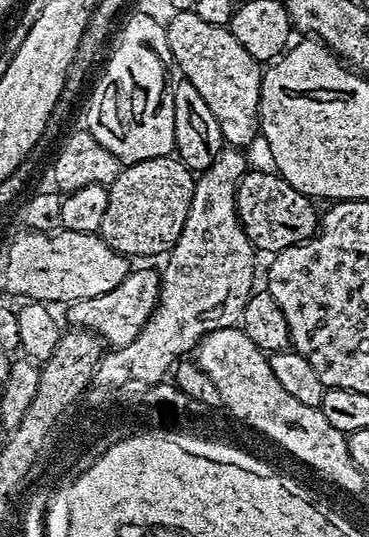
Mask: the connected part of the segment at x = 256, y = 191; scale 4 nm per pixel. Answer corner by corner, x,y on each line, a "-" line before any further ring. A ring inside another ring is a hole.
247,170
239,182
237,195
238,217
243,231
254,248
262,253
288,249
288,245
311,239
320,226
316,211
314,215
315,200
288,185
281,175
270,171

